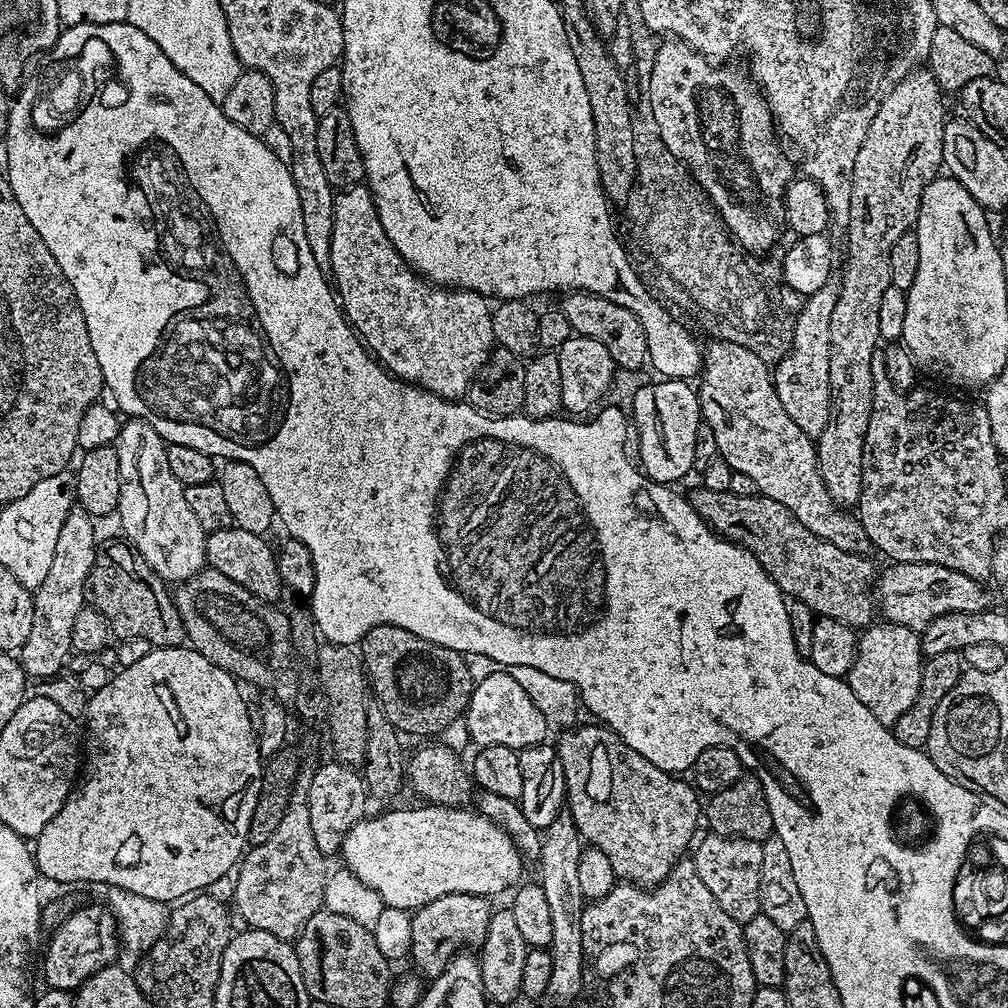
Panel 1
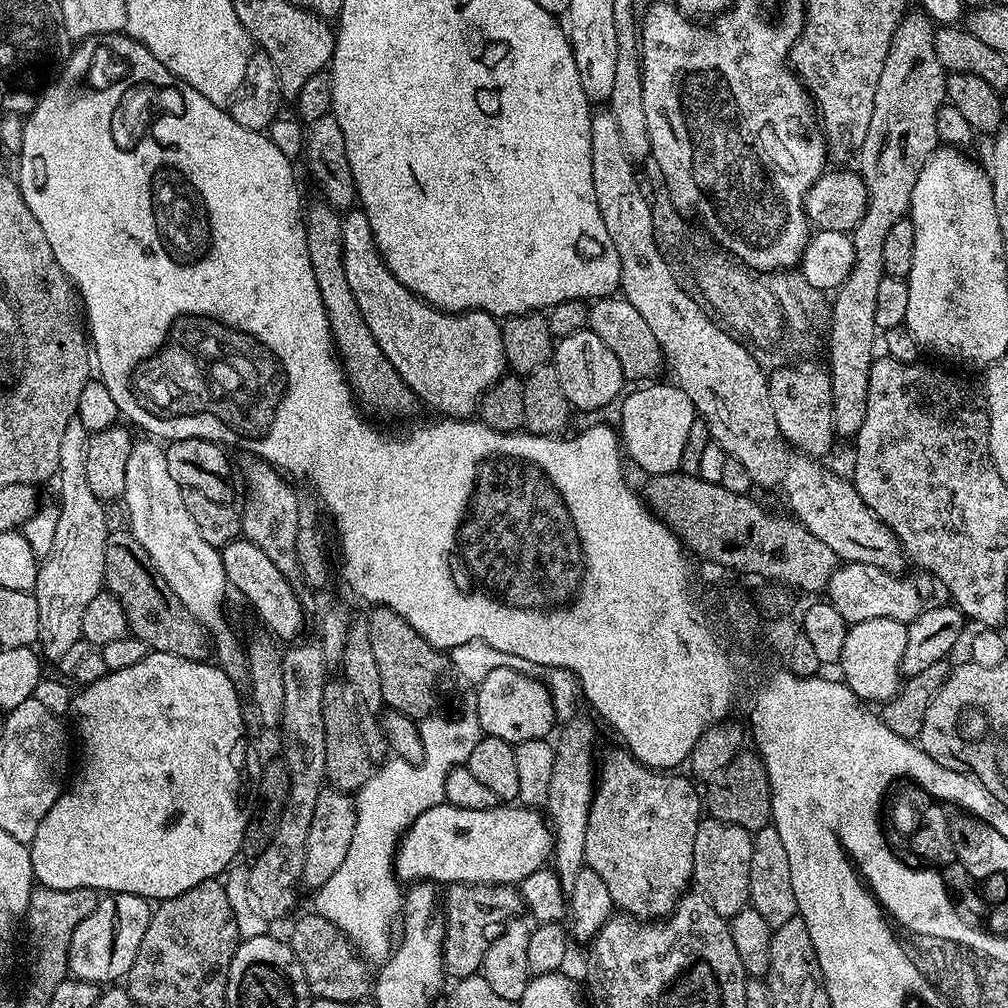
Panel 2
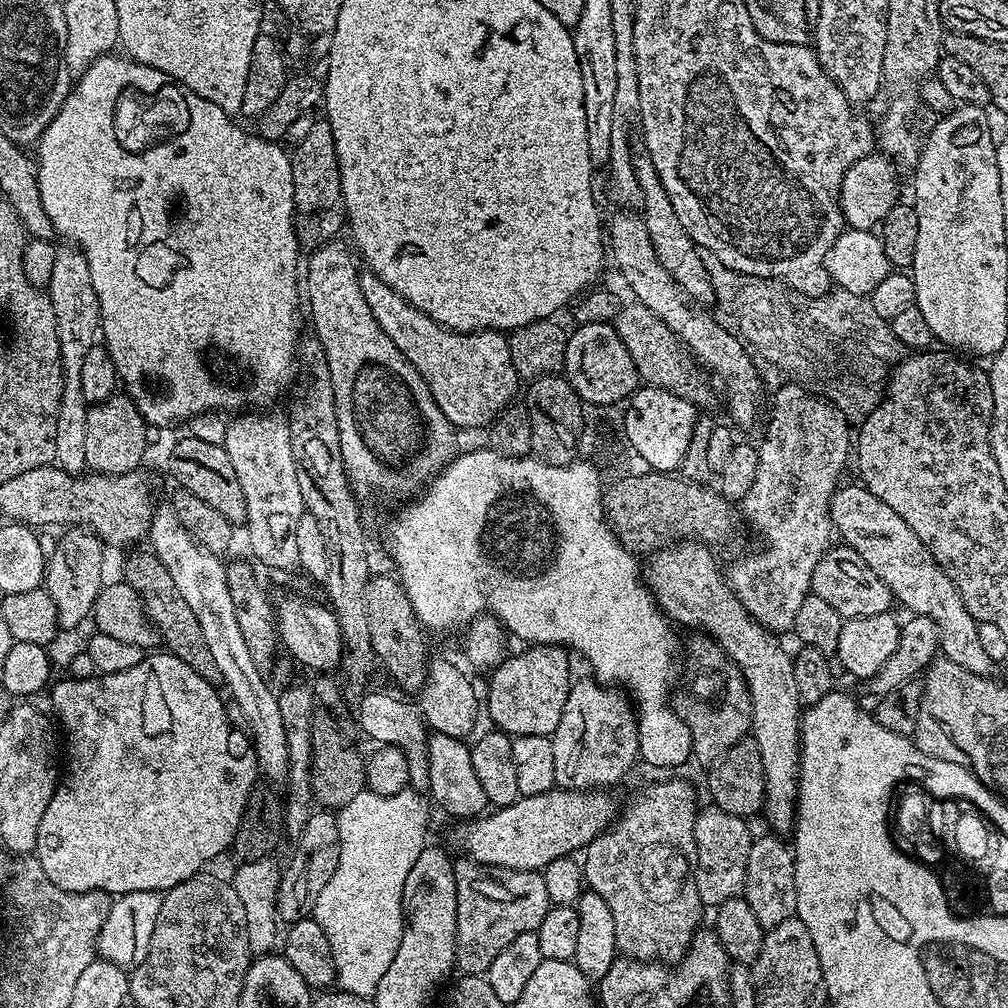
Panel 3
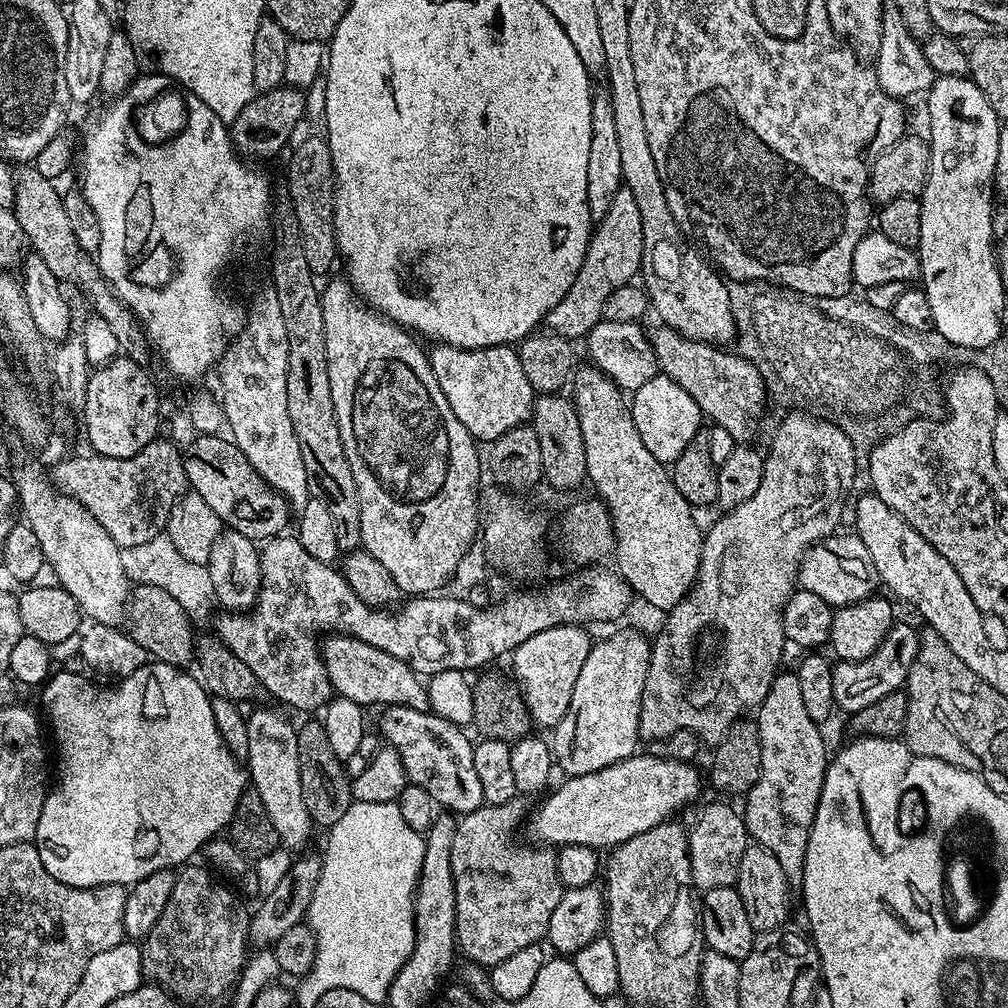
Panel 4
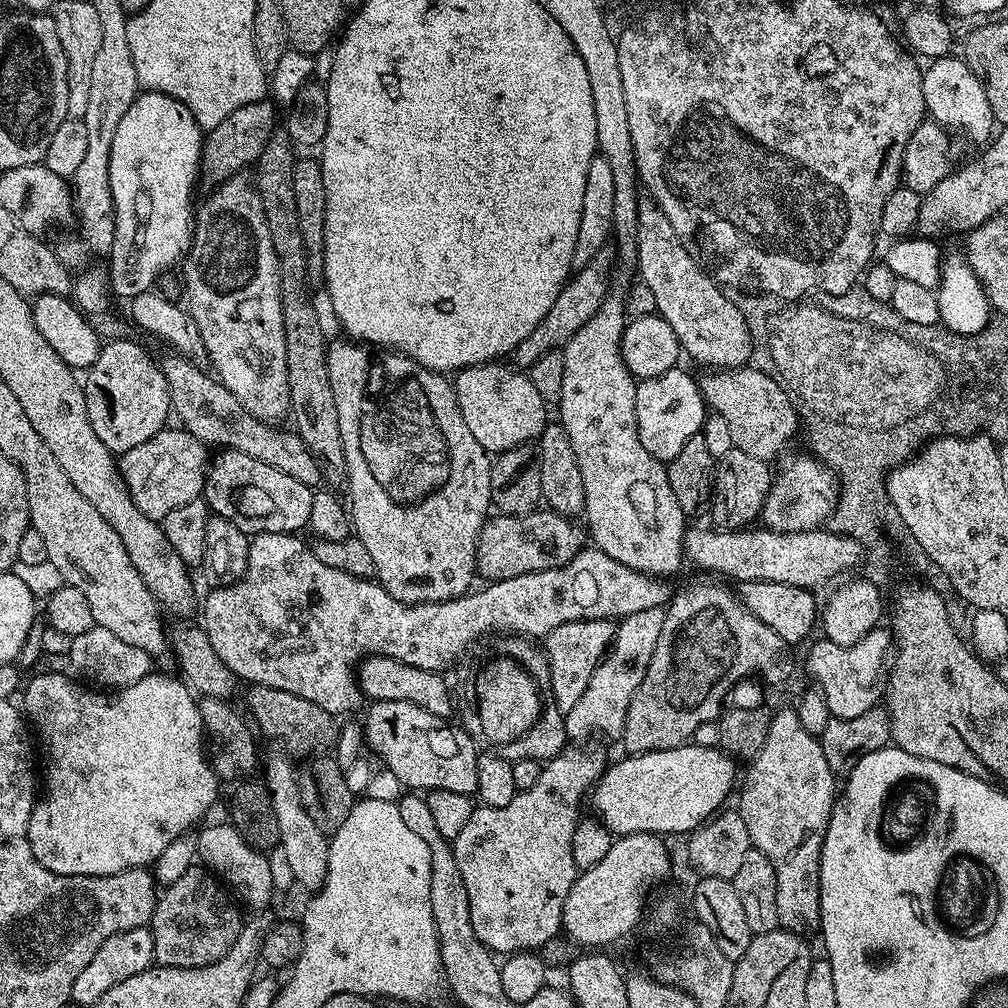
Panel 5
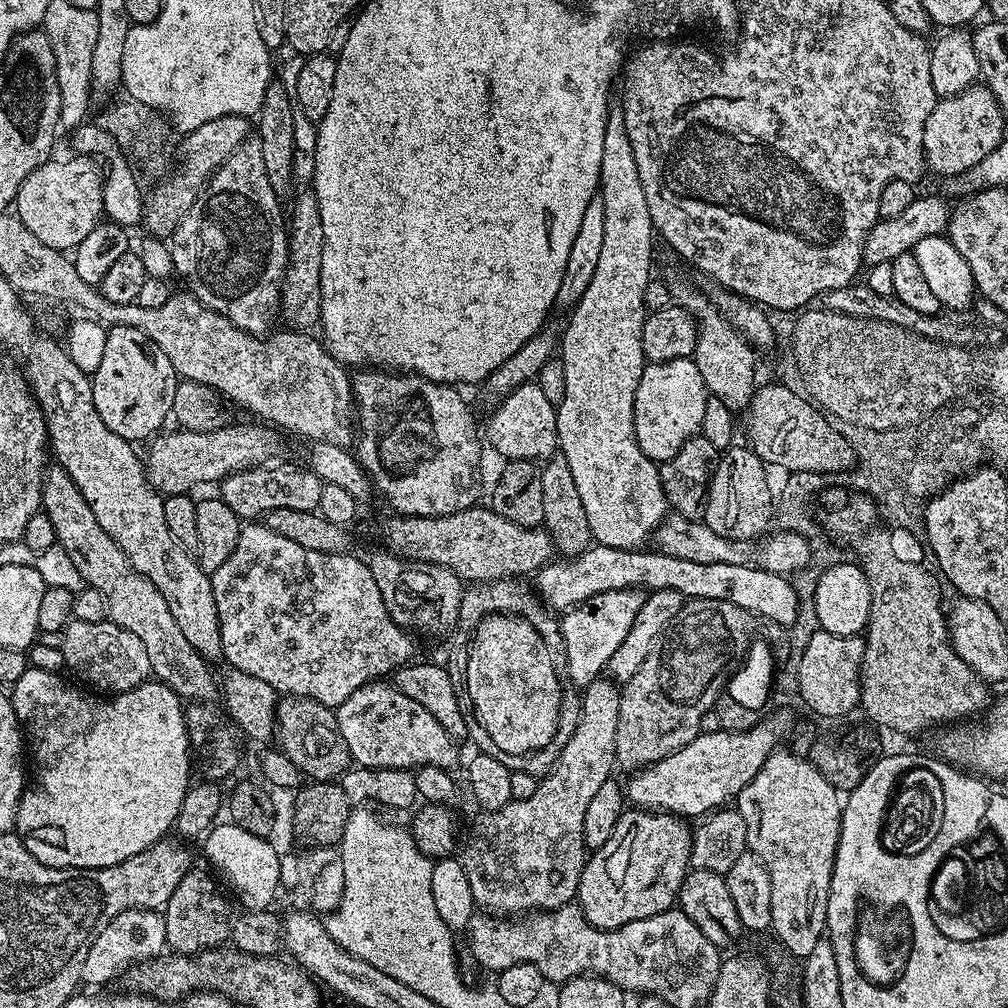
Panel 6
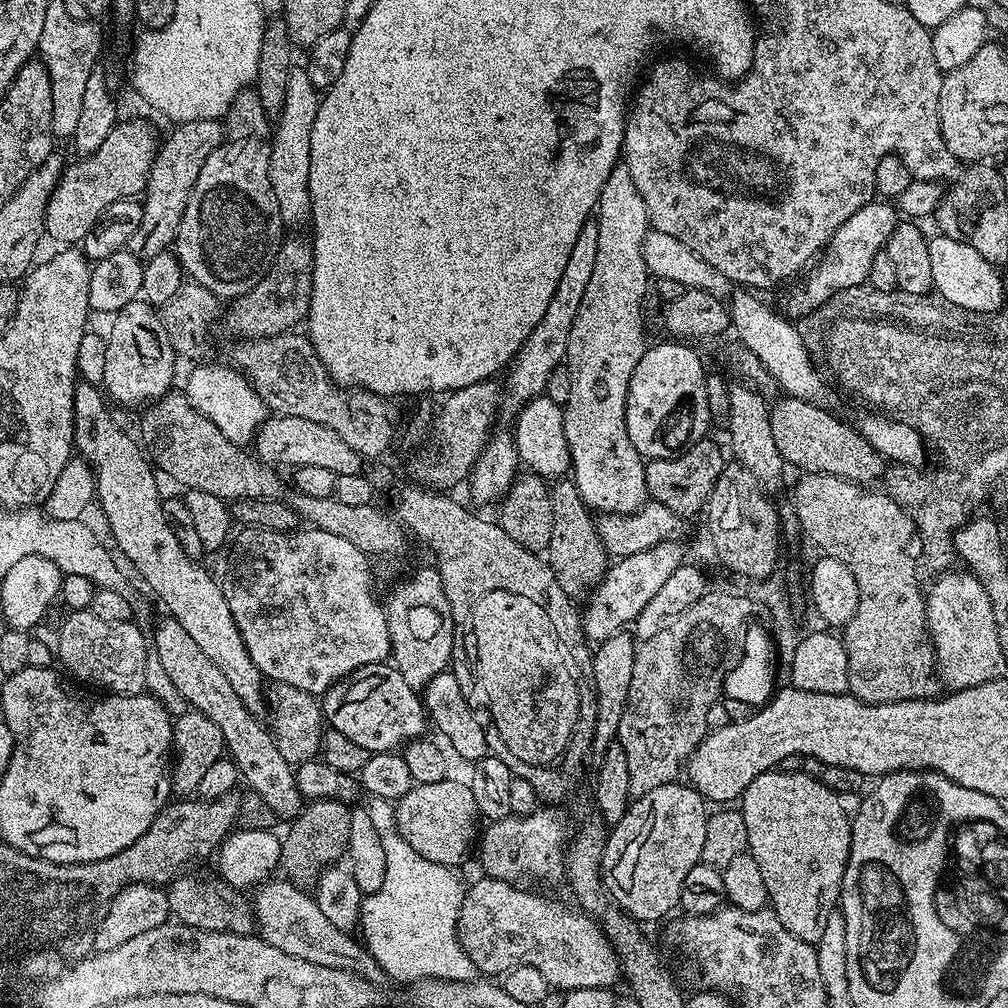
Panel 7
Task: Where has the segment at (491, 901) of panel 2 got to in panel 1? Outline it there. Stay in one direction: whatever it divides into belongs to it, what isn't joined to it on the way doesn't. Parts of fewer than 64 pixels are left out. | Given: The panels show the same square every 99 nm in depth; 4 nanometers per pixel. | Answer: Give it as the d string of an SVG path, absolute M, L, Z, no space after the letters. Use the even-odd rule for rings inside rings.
M446 894L442 898L434 898L429 904L423 904L421 908L415 909L411 913L413 924L413 944L410 955L410 963L417 968L415 971L421 977L435 978L438 974L442 974L446 970L448 961L461 951L463 944L472 944L479 946L486 938L486 930L490 926L490 918L492 917L494 908L489 897L471 896L470 894Z

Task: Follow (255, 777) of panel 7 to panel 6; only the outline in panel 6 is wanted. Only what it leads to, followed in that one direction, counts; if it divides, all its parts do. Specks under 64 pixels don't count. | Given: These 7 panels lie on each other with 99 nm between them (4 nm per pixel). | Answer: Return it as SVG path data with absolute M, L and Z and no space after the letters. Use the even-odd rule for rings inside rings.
M52 466L45 471L42 512L50 518L59 547L63 548L70 562L77 568L85 585L103 598L107 619L130 631L143 643L147 657L150 658L151 675L185 701L215 701L218 682L208 670L209 661L200 656L198 650L190 646L190 642L186 642L182 630L178 630L178 622L174 622L174 614L170 614L170 606L166 606L166 598L162 598L154 582L138 574L118 542L114 542L114 538L110 538L110 534L98 526L94 510L90 510L78 486L64 468Z

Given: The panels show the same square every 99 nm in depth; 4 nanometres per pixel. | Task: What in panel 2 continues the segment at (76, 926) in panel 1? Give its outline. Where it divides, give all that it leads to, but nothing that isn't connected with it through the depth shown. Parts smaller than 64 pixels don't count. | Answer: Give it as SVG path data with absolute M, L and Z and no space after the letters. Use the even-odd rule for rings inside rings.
M114 892L100 896L95 910L74 930L68 947L68 970L75 979L85 980L97 986L108 986L127 977L134 958L138 958L138 946L142 946L142 934L150 922L153 905L144 897L129 892Z

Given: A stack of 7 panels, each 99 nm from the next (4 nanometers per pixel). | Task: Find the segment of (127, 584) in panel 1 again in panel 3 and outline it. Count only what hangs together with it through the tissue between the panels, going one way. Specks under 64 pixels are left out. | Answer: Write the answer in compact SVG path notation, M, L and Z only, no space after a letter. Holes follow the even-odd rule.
M148 550L134 553L124 564L123 579L140 595L144 609L148 611L148 616L160 634L163 647L173 656L182 658L182 662L186 662L190 670L202 674L210 681L215 681L218 673L214 662L208 657L210 646L206 646L202 626L198 626L194 610L190 610L186 598L182 598L178 586L174 586L174 578L170 578L166 566L162 566L160 559Z

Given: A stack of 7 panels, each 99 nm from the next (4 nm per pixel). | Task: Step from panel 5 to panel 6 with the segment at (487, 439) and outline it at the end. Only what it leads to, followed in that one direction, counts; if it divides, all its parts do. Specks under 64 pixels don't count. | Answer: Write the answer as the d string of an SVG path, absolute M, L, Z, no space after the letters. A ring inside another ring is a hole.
M534 382L522 385L503 397L488 420L488 440L505 461L534 460L543 462L557 451L556 405L542 394Z

